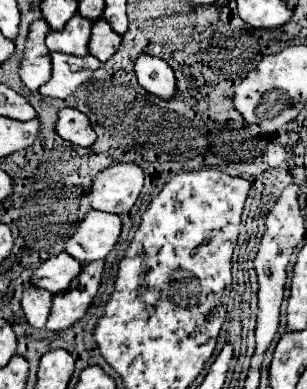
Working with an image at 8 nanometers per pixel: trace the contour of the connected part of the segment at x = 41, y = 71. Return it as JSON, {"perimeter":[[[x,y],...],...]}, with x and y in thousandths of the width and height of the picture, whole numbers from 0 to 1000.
{"perimeter":[[[143,46],[111,51],[98,62],[98,82],[85,98],[78,149],[65,159],[65,206],[85,216],[91,231],[124,231],[137,216],[163,206],[163,134],[143,113],[150,87],[163,82],[163,67]]]}

